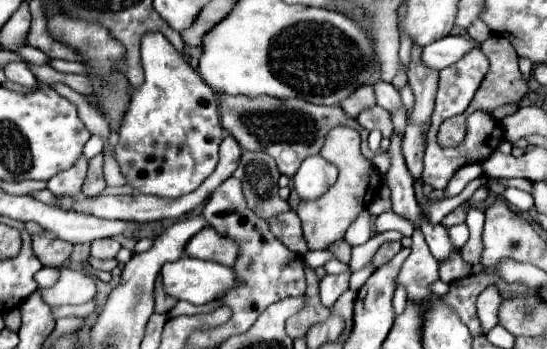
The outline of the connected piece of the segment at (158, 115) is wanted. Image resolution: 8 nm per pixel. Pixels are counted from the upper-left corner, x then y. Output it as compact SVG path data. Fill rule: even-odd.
M147 32L143 34L141 38L141 62L143 62L143 70L145 70L145 82L141 88L137 88L133 92L133 98L131 98L131 106L123 118L123 124L119 128L119 142L115 146L115 152L117 152L117 164L123 172L123 176L127 178L127 184L139 192L139 194L155 194L155 196L163 196L163 198L179 198L179 196L185 196L189 192L193 192L217 166L219 162L219 144L223 140L223 128L221 128L221 122L219 122L219 112L217 112L217 94L203 82L203 78L199 76L199 72L187 62L187 58L183 54L179 54L173 44L161 34L161 32Z

